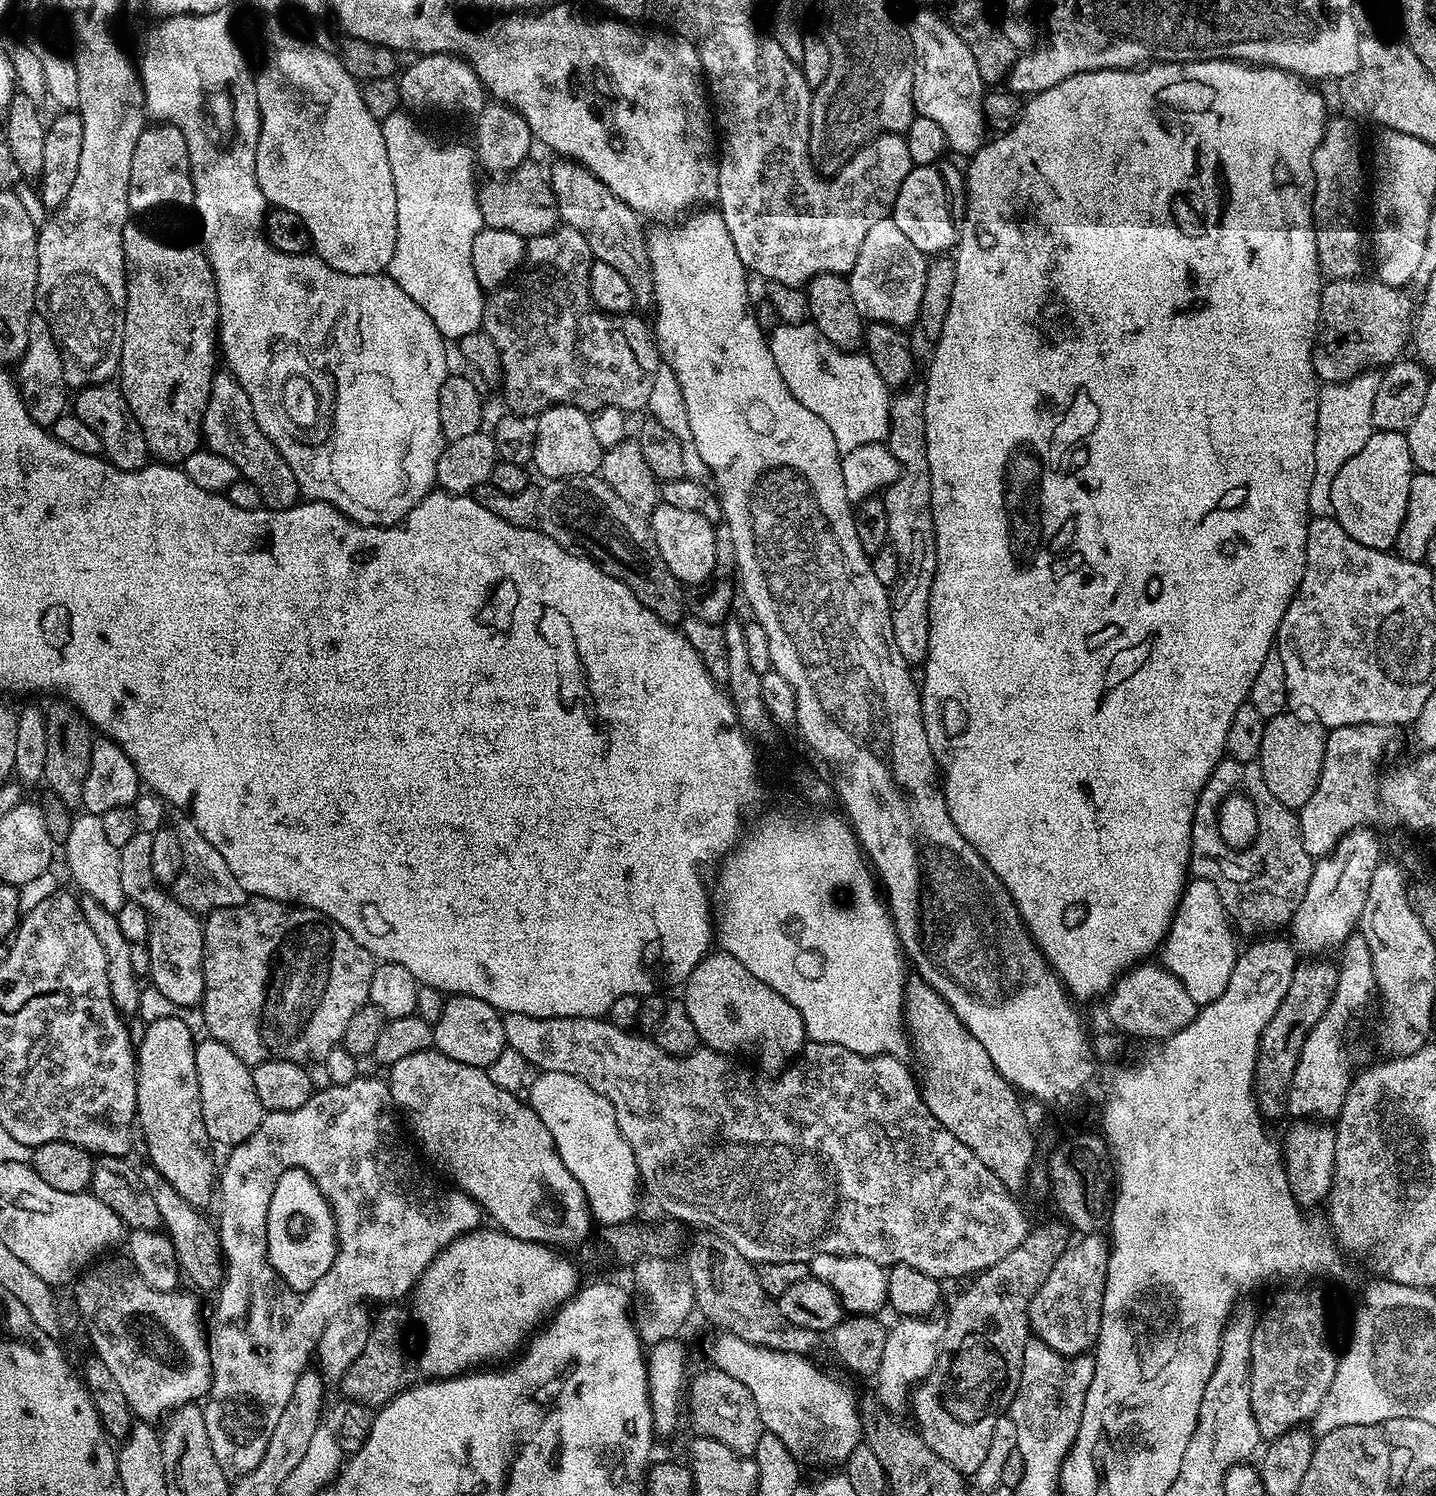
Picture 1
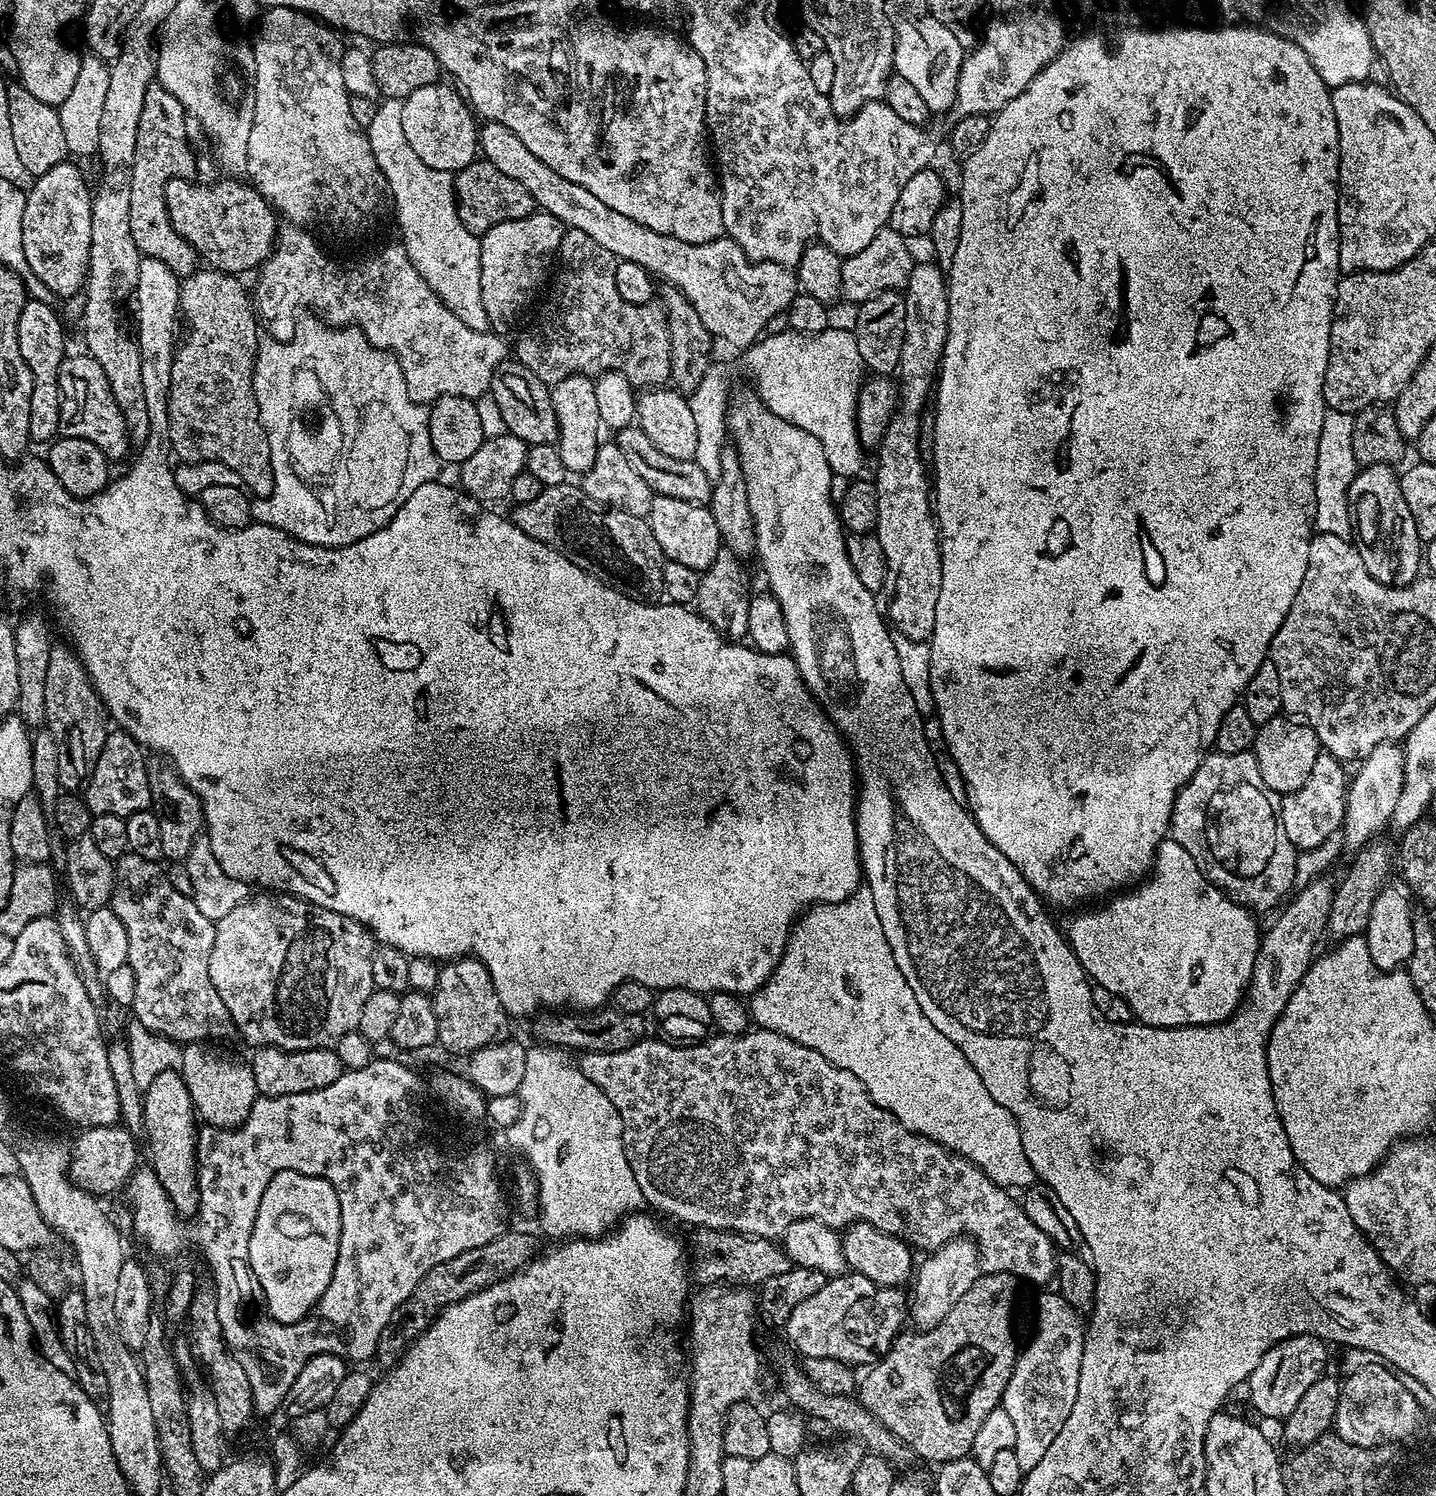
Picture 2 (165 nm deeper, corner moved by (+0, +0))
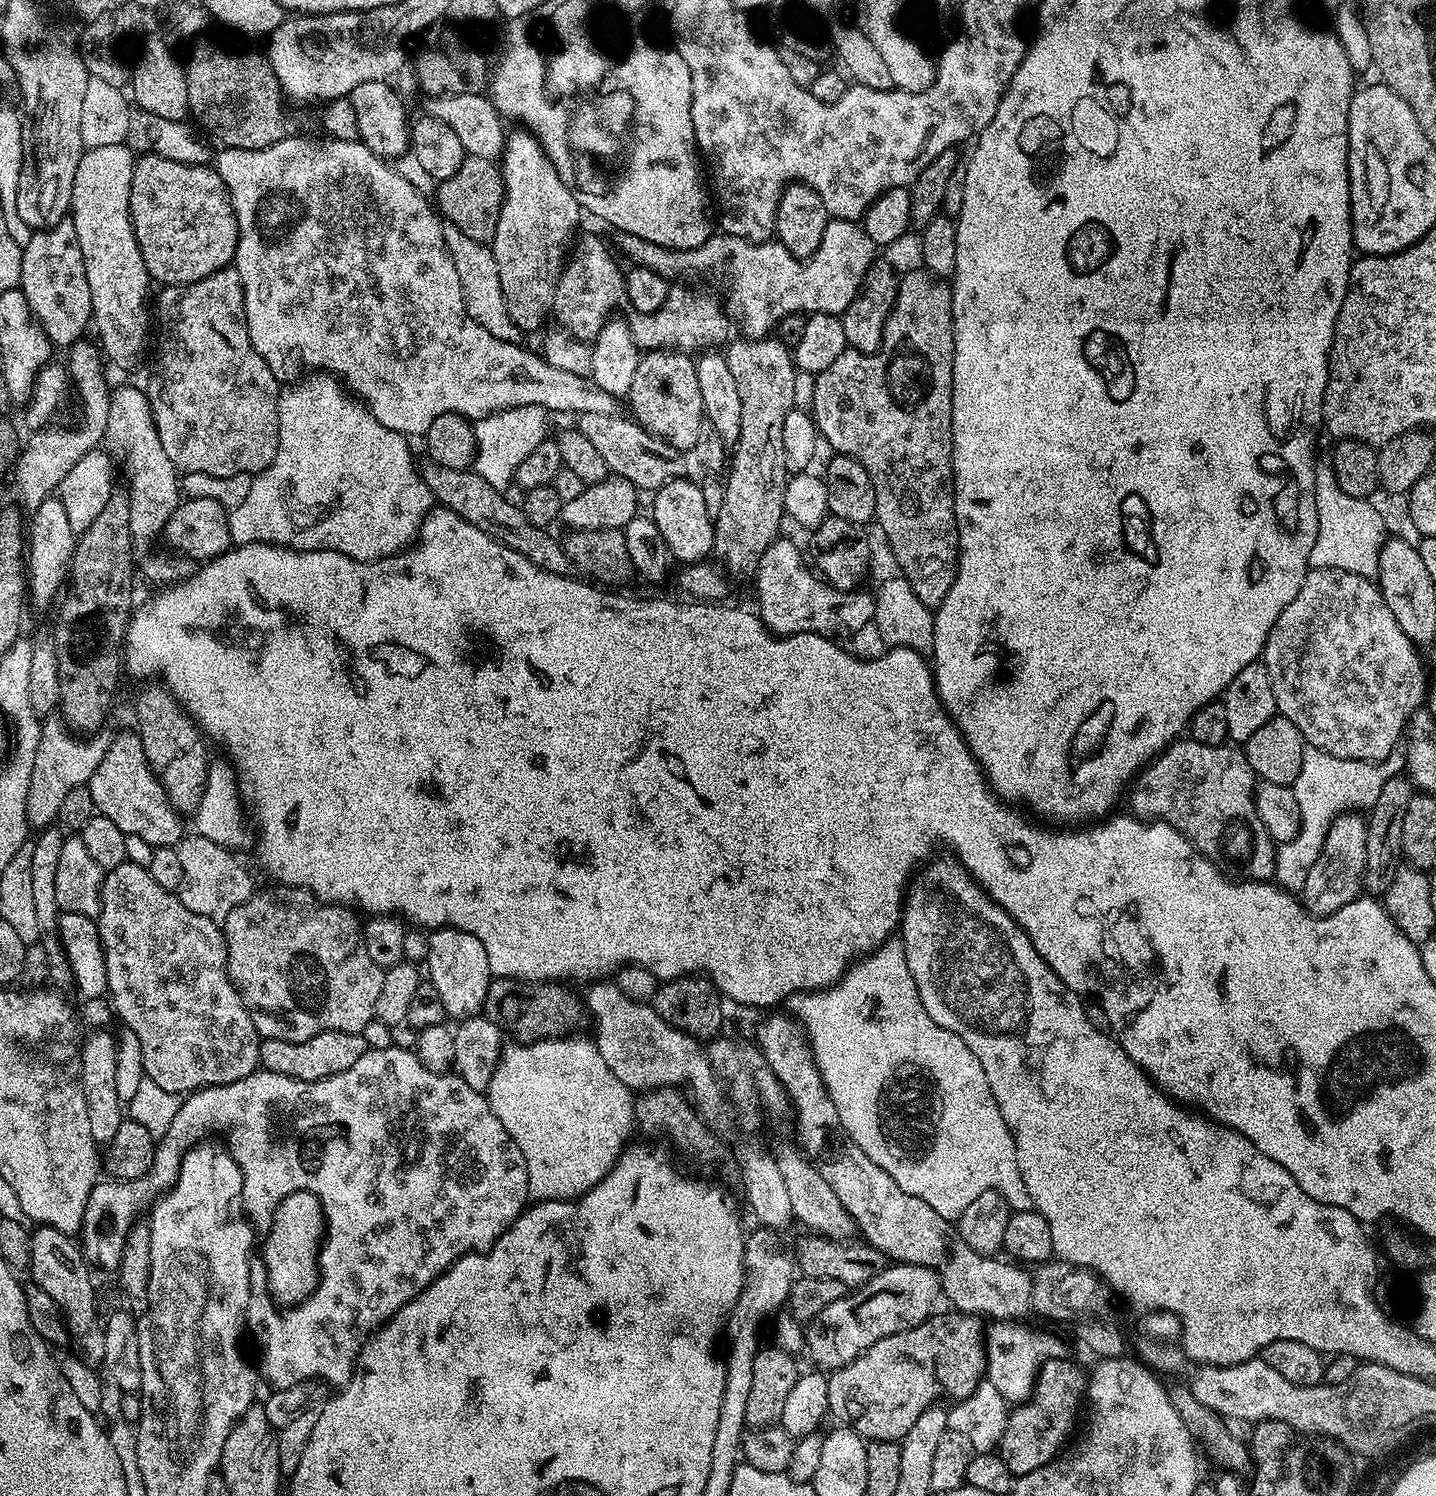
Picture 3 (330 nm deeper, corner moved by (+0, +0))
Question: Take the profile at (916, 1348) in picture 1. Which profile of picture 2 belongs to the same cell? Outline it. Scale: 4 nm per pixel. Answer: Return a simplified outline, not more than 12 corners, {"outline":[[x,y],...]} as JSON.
{"outline":[[966,1236],[914,1268],[910,1320],[933,1328],[980,1277]]}

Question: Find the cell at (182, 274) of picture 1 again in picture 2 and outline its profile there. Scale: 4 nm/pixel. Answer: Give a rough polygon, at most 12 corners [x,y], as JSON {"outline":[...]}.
{"outline":[[159,82],[146,90],[130,178],[141,257],[179,278],[198,253],[174,230],[164,191],[195,177],[190,116]]}

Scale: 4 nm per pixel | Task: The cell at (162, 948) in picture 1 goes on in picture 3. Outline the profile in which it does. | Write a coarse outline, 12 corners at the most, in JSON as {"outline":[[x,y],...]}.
{"outline":[[107,869],[100,941],[144,1075],[191,1094],[260,1068],[221,925]]}

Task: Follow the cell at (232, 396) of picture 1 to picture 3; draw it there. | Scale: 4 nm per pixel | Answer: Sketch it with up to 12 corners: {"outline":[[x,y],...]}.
{"outline":[[235,266],[159,289],[146,383],[181,473],[261,472],[281,381]]}

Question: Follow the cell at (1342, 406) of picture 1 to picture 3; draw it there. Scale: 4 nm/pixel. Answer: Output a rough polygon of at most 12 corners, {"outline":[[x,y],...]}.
{"outline":[[1316,466],[1312,568],[1378,577],[1386,539],[1371,499]]}

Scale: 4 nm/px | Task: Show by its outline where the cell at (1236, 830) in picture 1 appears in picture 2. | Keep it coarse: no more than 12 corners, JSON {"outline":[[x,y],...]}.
{"outline":[[1212,750],[1171,839],[1256,914],[1294,888],[1281,793]]}

